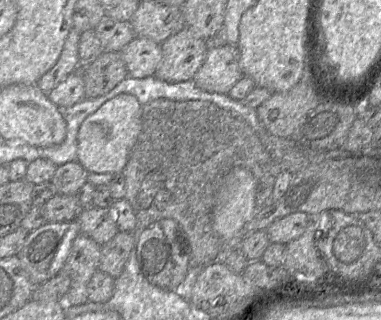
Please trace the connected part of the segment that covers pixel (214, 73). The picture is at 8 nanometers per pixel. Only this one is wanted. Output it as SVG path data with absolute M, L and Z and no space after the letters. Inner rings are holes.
M209 44L206 58L192 80L204 91L228 94L242 76L237 45Z

